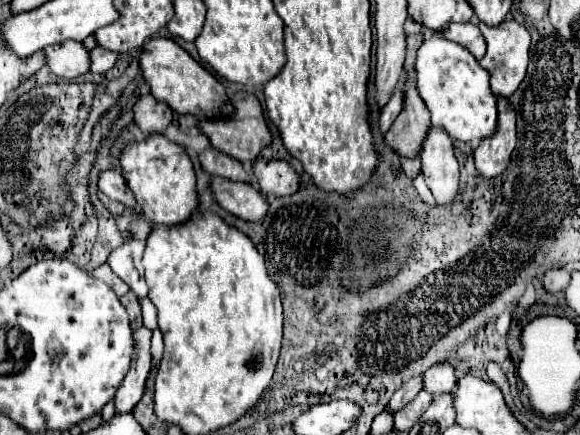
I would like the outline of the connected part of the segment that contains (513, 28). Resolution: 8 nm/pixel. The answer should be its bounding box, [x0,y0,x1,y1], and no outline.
[478,20,530,96]

